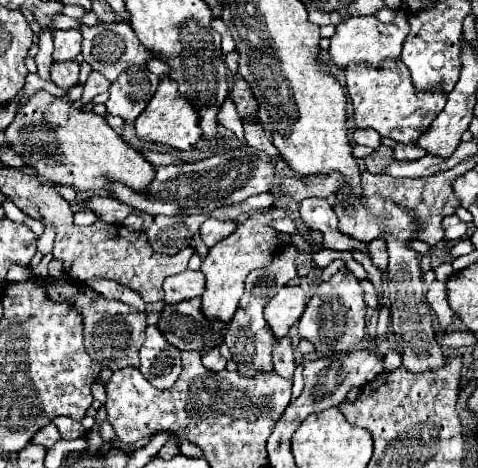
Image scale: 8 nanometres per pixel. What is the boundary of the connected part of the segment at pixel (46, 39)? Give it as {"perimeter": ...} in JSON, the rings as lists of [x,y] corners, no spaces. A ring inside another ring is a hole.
{"perimeter":[[[40,29],[40,35],[38,37],[40,37],[40,41],[38,41],[40,51],[34,57],[36,59],[36,65],[38,65],[38,75],[42,79],[50,79],[50,65],[54,63],[52,61],[52,31]]]}

